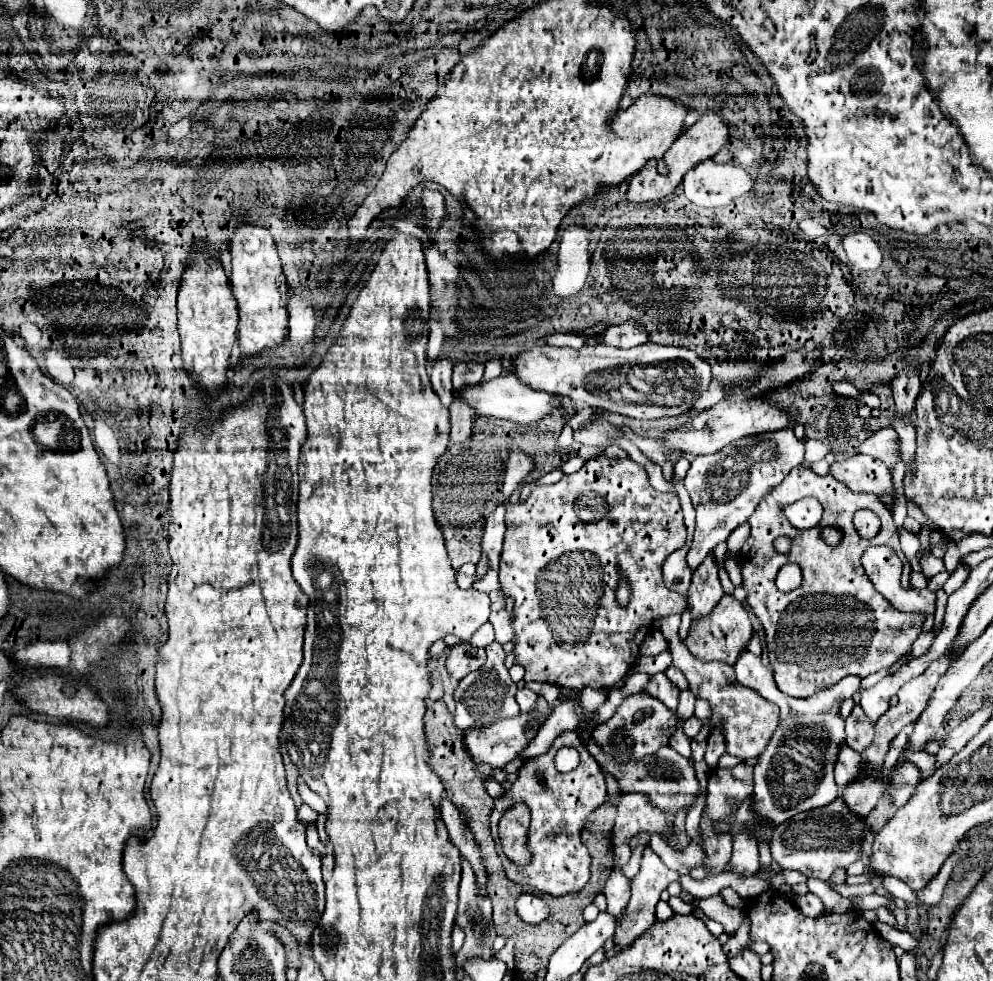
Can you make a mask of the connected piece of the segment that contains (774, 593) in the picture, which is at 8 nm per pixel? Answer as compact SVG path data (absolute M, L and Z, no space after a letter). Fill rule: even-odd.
M796 467L780 485L762 497L762 503L750 515L748 523L752 525L752 531L736 561L742 567L742 585L748 591L746 603L766 633L768 657L774 669L776 685L780 691L786 691L786 695L808 697L838 683L846 675L854 673L866 677L868 673L882 671L898 661L910 649L910 643L914 643L920 635L926 615L896 611L896 607L892 607L886 597L874 589L860 563L868 543L890 545L904 563L902 585L904 589L912 589L912 567L900 551L900 531L892 519L892 511L882 505L876 495L854 493L830 473L820 477L812 469ZM796 497L816 497L820 501L823 513L818 527L796 529L786 519L784 507L794 503ZM858 503L862 503L862 509L870 509L882 519L882 529L872 541L862 539L852 525ZM829 525L844 531L844 541L836 549L830 549L820 537L822 527ZM782 535L792 537L792 545L786 555L780 555L774 549L774 539ZM786 563L798 563L804 575L802 587L790 593L782 593L774 585L776 573Z

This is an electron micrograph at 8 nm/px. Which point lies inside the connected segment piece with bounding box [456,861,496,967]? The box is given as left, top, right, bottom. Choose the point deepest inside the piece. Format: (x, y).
(475, 914)

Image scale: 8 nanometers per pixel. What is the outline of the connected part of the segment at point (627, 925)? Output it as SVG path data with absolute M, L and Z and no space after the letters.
M646 845L644 849L644 857L642 857L642 865L640 871L634 875L632 879L632 897L630 903L626 905L624 915L620 917L620 925L616 929L616 947L628 947L634 943L636 937L640 937L646 929L650 929L656 921L656 903L660 899L660 893L672 883L678 881L678 873L676 871L668 871L668 867L662 863L662 859L652 851L650 845Z

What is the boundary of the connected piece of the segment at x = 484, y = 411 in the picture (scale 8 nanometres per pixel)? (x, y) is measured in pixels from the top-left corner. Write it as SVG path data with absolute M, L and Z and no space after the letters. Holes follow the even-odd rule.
M516 375L498 377L498 379L492 379L490 383L476 385L476 387L466 387L466 391L462 391L462 395L468 399L468 403L480 415L492 415L492 417L506 419L506 421L512 421L512 423L518 423L518 425L540 423L542 419L552 415L554 407L562 411L562 397L560 395L534 389L528 383L524 383L520 377L516 377ZM556 399L558 399L558 405L556 405Z

